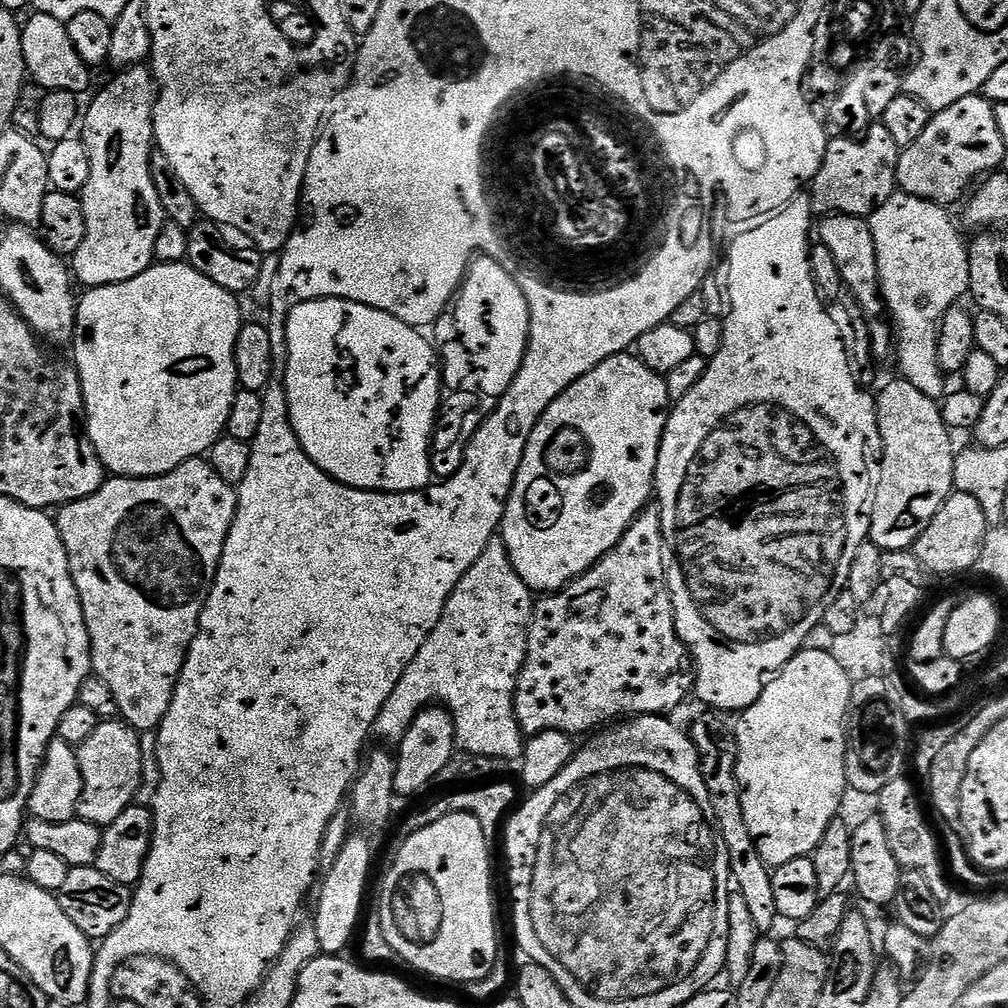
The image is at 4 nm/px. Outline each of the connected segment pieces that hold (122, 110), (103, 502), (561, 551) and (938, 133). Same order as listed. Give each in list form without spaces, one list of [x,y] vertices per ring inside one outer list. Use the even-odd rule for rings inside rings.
[[[148,66],[125,68],[115,75],[82,116],[82,139],[90,154],[90,178],[82,193],[86,238],[71,257],[70,268],[85,289],[126,282],[151,268],[156,259],[154,242],[166,222],[150,178],[156,77]]]
[[[197,458],[182,462],[182,466],[161,476],[113,475],[105,479],[104,485],[94,490],[94,494],[72,500],[55,513],[56,529],[60,531],[60,537],[66,546],[70,574],[74,578],[74,586],[80,595],[82,610],[86,618],[86,630],[90,634],[92,671],[98,678],[102,678],[102,682],[106,682],[106,686],[110,686],[111,692],[114,693],[114,702],[118,702],[119,719],[141,734],[155,733],[159,729],[162,718],[166,718],[166,710],[170,710],[170,702],[180,677],[180,671],[186,662],[196,632],[200,629],[200,615],[208,600],[208,591],[212,589],[212,583],[222,558],[224,543],[230,534],[230,526],[236,517],[237,499],[237,489],[233,485],[222,482],[222,478],[218,478],[218,474],[207,459]]]
[[[621,354],[611,356],[594,370],[582,374],[573,384],[561,394],[557,400],[548,407],[546,414],[534,426],[530,438],[526,442],[526,450],[522,454],[522,462],[518,466],[516,480],[512,483],[512,492],[508,495],[508,505],[504,507],[504,522],[500,525],[499,535],[504,537],[504,545],[510,554],[510,562],[526,582],[528,589],[533,594],[551,594],[565,588],[567,584],[577,580],[584,572],[589,572],[598,561],[605,556],[626,534],[628,527],[634,522],[634,518],[653,499],[654,485],[656,483],[656,467],[658,466],[658,450],[662,442],[664,427],[668,421],[670,401],[668,399],[668,382],[665,377],[659,376],[654,370],[650,370],[635,354]]]
[[[982,94],[967,96],[954,102],[954,106],[946,106],[935,113],[926,130],[922,130],[918,142],[901,151],[896,182],[901,192],[909,192],[935,204],[952,206],[964,191],[967,193],[977,181],[999,169],[996,167],[1003,162],[1004,152],[1006,146],[998,130],[992,101]]]

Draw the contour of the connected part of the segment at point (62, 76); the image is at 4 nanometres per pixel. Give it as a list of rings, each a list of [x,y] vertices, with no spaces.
[[[36,12],[28,21],[23,21],[22,54],[24,66],[29,77],[32,76],[41,89],[49,92],[74,92],[83,94],[92,84],[93,69],[82,58],[78,58],[78,50],[74,42],[70,42],[70,34],[65,21],[50,18],[50,14]]]

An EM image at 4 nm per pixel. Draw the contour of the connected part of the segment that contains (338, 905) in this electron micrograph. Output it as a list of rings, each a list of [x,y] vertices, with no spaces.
[[[356,834],[349,835],[348,841],[342,846],[342,850],[338,854],[336,860],[331,861],[328,873],[325,871],[322,876],[322,883],[319,885],[320,897],[316,900],[316,921],[314,927],[318,934],[318,946],[321,953],[324,954],[340,954],[343,953],[343,948],[348,943],[353,943],[354,937],[358,932],[358,925],[360,922],[360,911],[364,908],[366,897],[364,891],[368,888],[368,875],[372,872],[372,848],[368,845],[369,837],[367,835],[356,836]]]

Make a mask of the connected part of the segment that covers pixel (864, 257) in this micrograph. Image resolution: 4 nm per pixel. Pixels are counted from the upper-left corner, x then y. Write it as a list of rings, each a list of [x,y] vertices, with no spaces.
[[[841,212],[825,215],[819,221],[819,243],[830,250],[834,263],[838,265],[838,274],[842,274],[844,288],[857,300],[858,306],[863,310],[865,317],[884,316],[886,309],[884,300],[880,297],[880,279],[878,278],[878,258],[874,254],[874,234],[870,234],[867,219],[862,216],[851,216]]]

